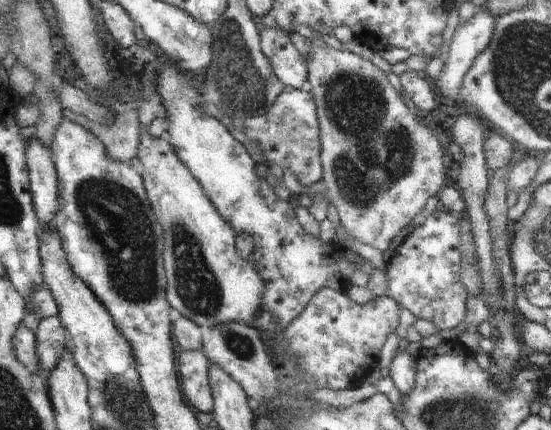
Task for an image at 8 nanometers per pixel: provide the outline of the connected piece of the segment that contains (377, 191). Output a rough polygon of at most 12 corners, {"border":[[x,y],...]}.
{"border":[[310,38],[322,182],[384,252],[448,160],[385,70]]}

